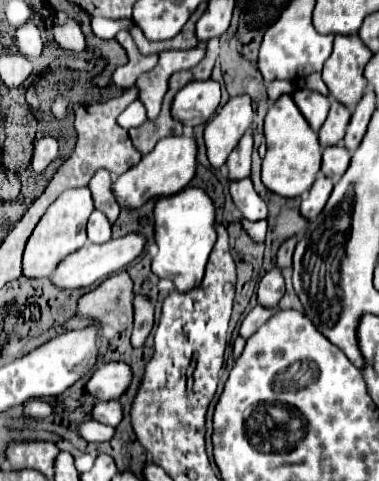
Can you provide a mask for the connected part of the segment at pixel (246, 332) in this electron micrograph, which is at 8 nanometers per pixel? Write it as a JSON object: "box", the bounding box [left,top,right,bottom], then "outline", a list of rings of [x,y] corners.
{"box":[240,306,274,340],"outline":[[[256,306],[250,310],[250,314],[244,318],[242,326],[240,326],[240,336],[244,340],[248,340],[270,316],[274,314],[274,310],[268,310],[268,308],[262,308],[262,306]]]}

